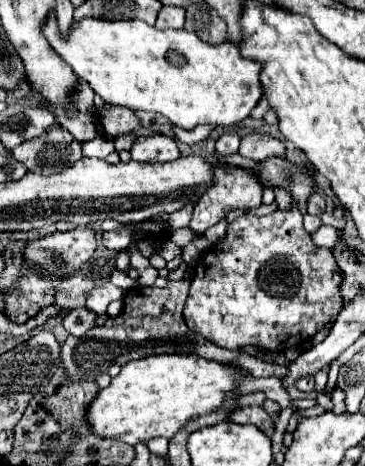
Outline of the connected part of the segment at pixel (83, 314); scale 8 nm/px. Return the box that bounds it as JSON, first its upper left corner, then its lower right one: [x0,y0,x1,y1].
[64,307,96,337]

